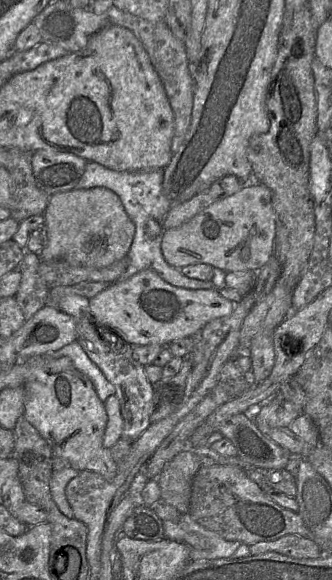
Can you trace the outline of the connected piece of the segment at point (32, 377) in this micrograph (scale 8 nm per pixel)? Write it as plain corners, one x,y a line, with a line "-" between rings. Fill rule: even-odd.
51,355
31,356
21,363
29,368
29,376
23,384
25,390
24,417
39,434
48,441
54,457
65,459
77,471
89,470
98,473
105,480
112,481
117,473
117,463
109,448
103,446
107,425
104,403
98,397
92,382
78,371
69,357
54,358

